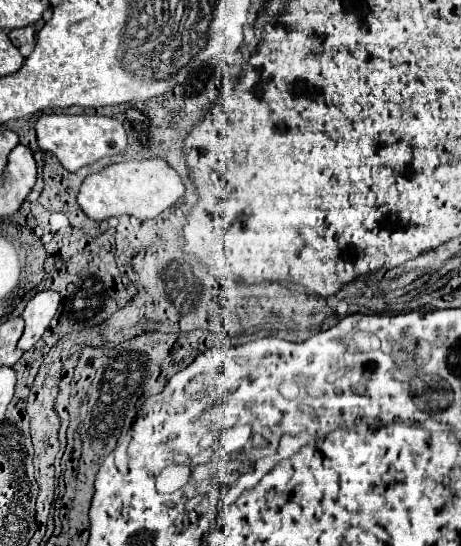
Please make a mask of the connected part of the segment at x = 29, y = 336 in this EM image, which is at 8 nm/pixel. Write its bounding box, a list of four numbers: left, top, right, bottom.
[17,290,61,352]

